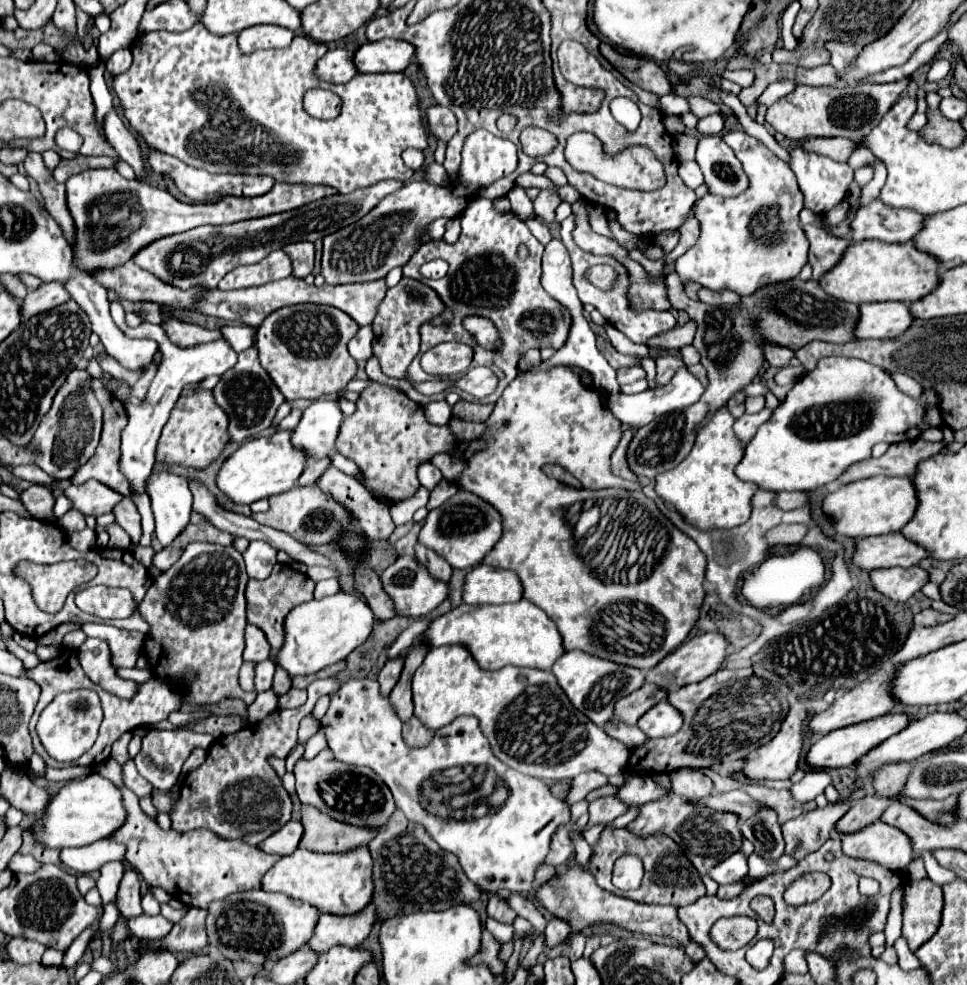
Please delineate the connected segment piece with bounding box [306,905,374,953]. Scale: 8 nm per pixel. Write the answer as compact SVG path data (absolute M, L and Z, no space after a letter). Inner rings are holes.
M368 905L356 915L344 915L344 917L322 913L314 927L314 935L306 945L318 953L324 953L338 945L354 949L368 937L372 925L374 925L372 905Z

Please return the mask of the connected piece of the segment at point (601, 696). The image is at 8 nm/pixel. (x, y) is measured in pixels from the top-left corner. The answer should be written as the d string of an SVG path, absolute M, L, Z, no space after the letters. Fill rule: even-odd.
M566 651L554 665L552 665L552 673L558 679L558 685L564 689L564 693L568 695L570 703L586 713L586 717L596 723L598 727L602 727L608 735L612 735L614 739L622 741L626 747L636 747L636 743L642 743L646 739L646 735L634 725L608 725L612 711L614 711L614 701L640 689L644 685L644 673L640 669L634 667L624 667L624 665L616 665L612 661L604 661L598 657L592 657L584 651Z

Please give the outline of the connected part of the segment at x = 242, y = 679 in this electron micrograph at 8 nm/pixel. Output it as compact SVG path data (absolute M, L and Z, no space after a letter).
M244 662L239 672L239 684L246 691L255 691L254 688L254 662Z

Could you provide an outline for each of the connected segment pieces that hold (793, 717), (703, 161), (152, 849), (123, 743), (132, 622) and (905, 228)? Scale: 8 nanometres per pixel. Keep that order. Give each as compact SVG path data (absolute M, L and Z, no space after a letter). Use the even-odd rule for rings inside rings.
M802 695L796 705L790 709L788 717L784 719L782 723L782 729L778 731L778 735L768 741L766 745L762 745L758 751L756 751L756 757L750 757L746 759L744 767L742 767L742 773L746 779L750 781L770 781L770 779L788 779L796 769L798 769L798 759L800 759L800 749L802 749L802 743L804 743L804 733L800 729L800 725L804 723L806 719L806 699L808 695Z
M704 135L698 139L696 163L704 173L704 183L710 193L734 197L748 187L748 177L740 161L720 135Z
M112 757L106 759L100 767L96 767L100 775L112 779L122 793L122 803L126 809L126 821L112 833L112 839L126 847L125 862L136 869L148 885L158 885L166 889L172 899L188 905L188 907L202 907L208 909L210 901L224 899L230 893L250 891L260 887L260 879L272 863L276 863L278 855L264 855L256 851L256 847L236 839L222 839L216 837L210 829L176 833L164 831L158 827L154 819L150 819L138 805L138 797L124 787L122 781L122 765L118 765Z
M124 733L112 747L112 757L118 761L118 763L128 763L130 761L130 755L128 755L128 743L132 739L132 733Z
M138 611L132 613L132 617L128 617L126 621L120 621L120 619L106 619L108 625L114 625L114 627L120 627L120 629L128 629L128 631L148 631L148 623L140 617Z
M876 199L868 207L856 211L854 221L850 223L850 239L852 243L864 239L878 239L884 243L906 243L920 231L922 219L924 217L916 215L916 211L888 207L880 203L880 199Z

